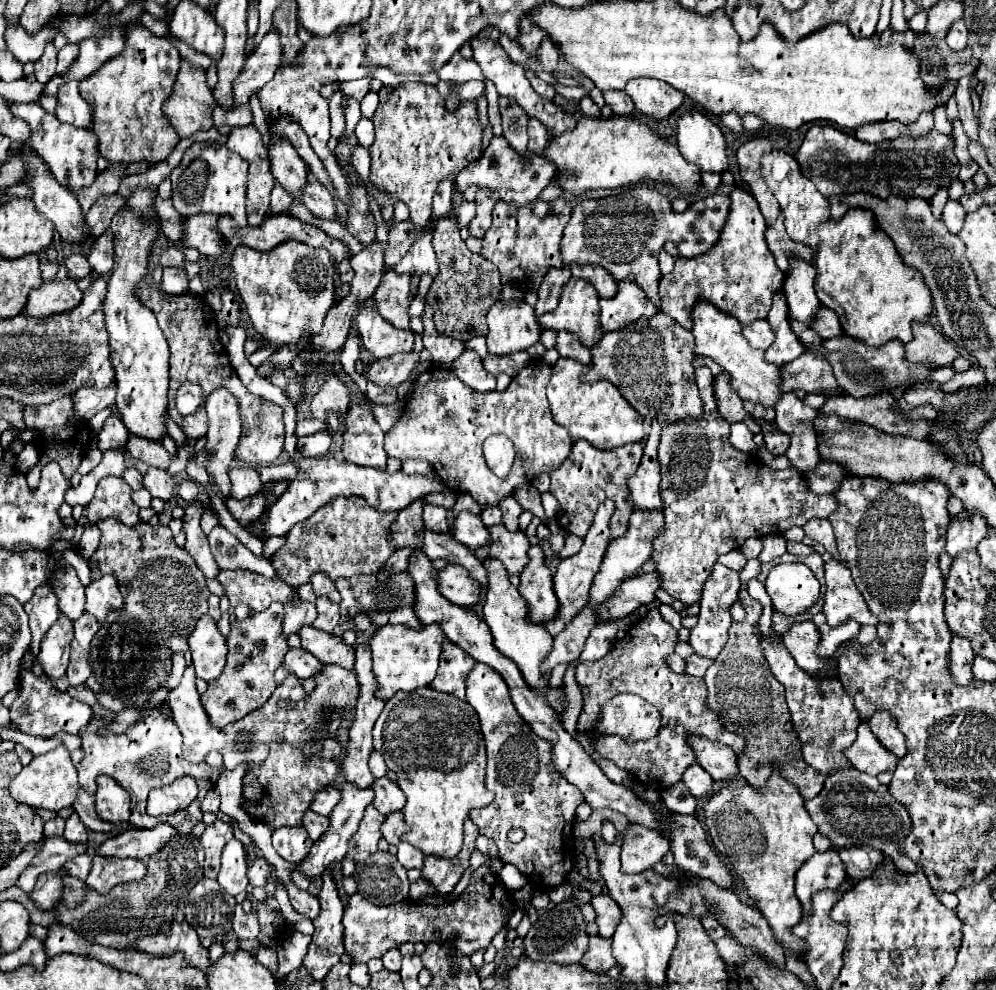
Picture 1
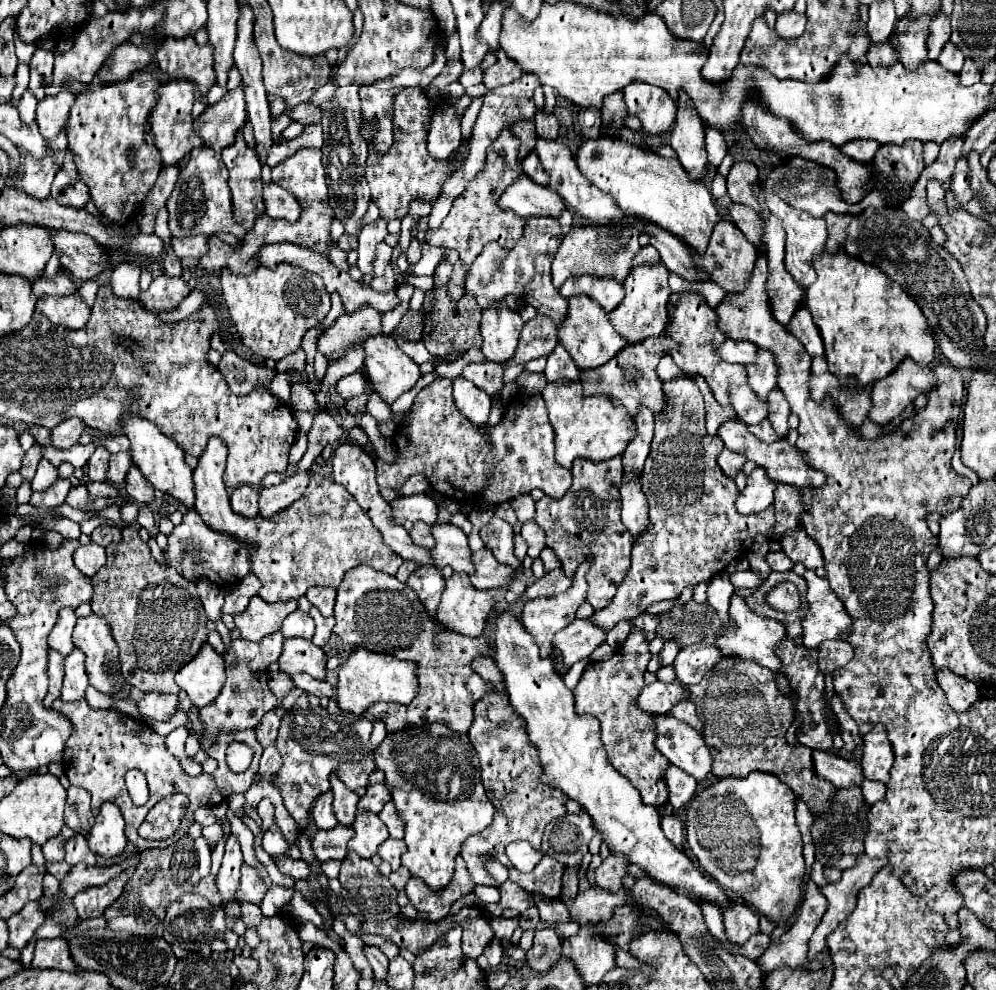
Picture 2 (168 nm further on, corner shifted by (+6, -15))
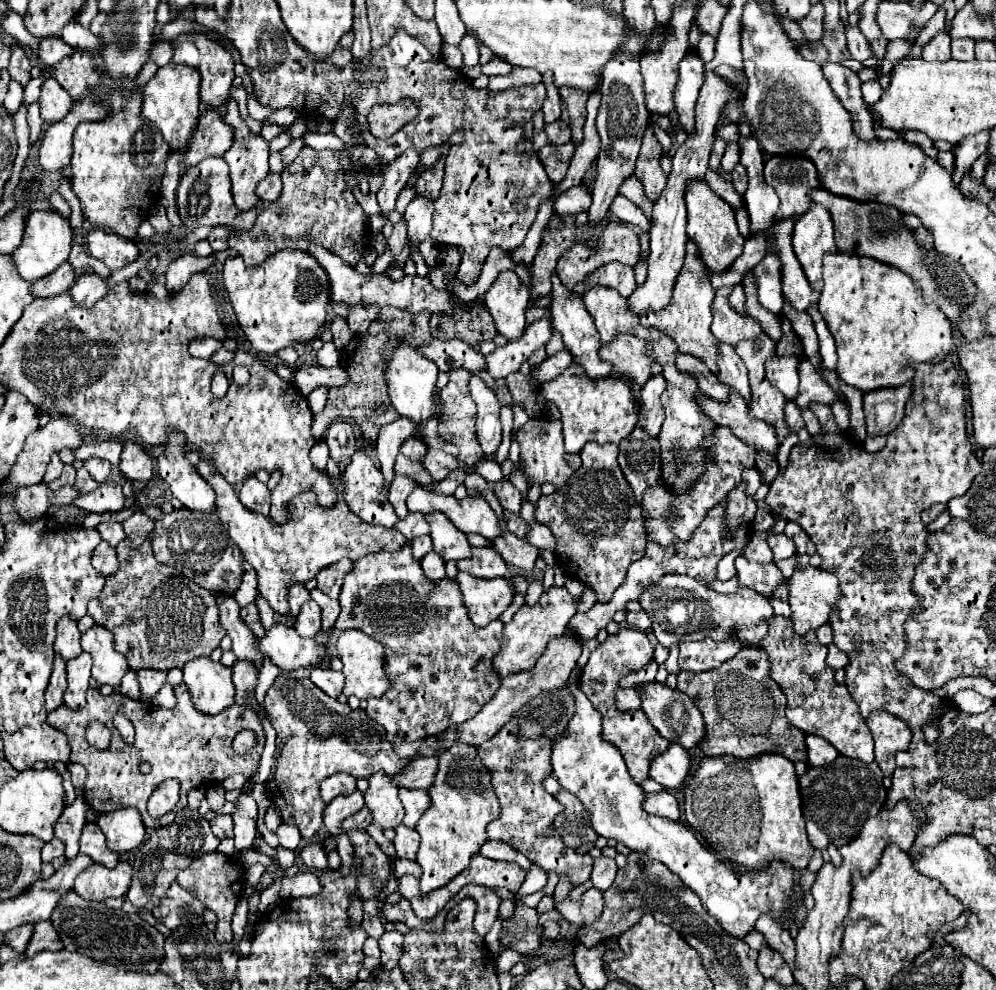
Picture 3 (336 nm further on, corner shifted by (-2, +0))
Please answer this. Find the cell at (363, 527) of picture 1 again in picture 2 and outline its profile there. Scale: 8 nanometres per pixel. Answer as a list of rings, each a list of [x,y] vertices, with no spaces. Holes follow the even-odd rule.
[[[213,437],[209,441],[209,445],[207,445],[207,451],[199,457],[197,469],[193,471],[195,495],[197,495],[195,509],[199,511],[199,515],[205,519],[205,523],[213,531],[227,533],[227,535],[251,545],[251,573],[255,573],[257,579],[261,581],[259,597],[263,601],[275,603],[275,601],[299,599],[301,595],[307,593],[309,587],[315,587],[315,585],[339,587],[339,583],[345,577],[345,573],[349,569],[357,567],[357,565],[369,565],[369,567],[373,567],[377,571],[385,571],[387,575],[395,575],[397,573],[399,563],[403,563],[403,559],[399,561],[399,555],[383,543],[381,533],[373,527],[373,523],[365,515],[365,511],[361,511],[361,507],[357,505],[353,495],[349,495],[349,491],[345,491],[345,487],[341,487],[333,479],[315,473],[315,475],[311,475],[311,483],[307,485],[307,489],[301,495],[301,499],[297,499],[291,507],[281,511],[281,515],[273,515],[273,519],[265,519],[265,517],[245,519],[245,517],[237,515],[235,511],[231,511],[227,487],[223,483],[225,459],[227,459],[225,443],[219,437]]]

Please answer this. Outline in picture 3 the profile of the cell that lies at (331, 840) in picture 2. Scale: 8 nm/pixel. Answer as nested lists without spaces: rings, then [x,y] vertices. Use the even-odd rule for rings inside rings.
[[[365,805],[358,813],[351,816],[351,818],[347,818],[347,820],[341,822],[341,830],[343,832],[349,832],[353,828],[367,828],[367,826],[369,826],[369,810],[367,810]]]

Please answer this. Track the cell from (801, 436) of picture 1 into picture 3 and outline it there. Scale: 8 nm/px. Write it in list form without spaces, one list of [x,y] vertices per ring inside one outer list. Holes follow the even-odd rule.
[[[775,356],[767,364],[767,378],[773,386],[777,386],[783,396],[791,402],[795,402],[797,392],[799,392],[799,376],[797,376],[797,364],[799,360],[793,360],[791,356],[779,358]]]

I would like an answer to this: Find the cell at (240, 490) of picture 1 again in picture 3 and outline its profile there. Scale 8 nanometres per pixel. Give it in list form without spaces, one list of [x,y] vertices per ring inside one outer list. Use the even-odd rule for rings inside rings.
[[[249,476],[241,490],[239,490],[239,500],[241,504],[251,510],[251,512],[259,512],[259,514],[269,514],[269,488],[259,482],[255,476]]]

